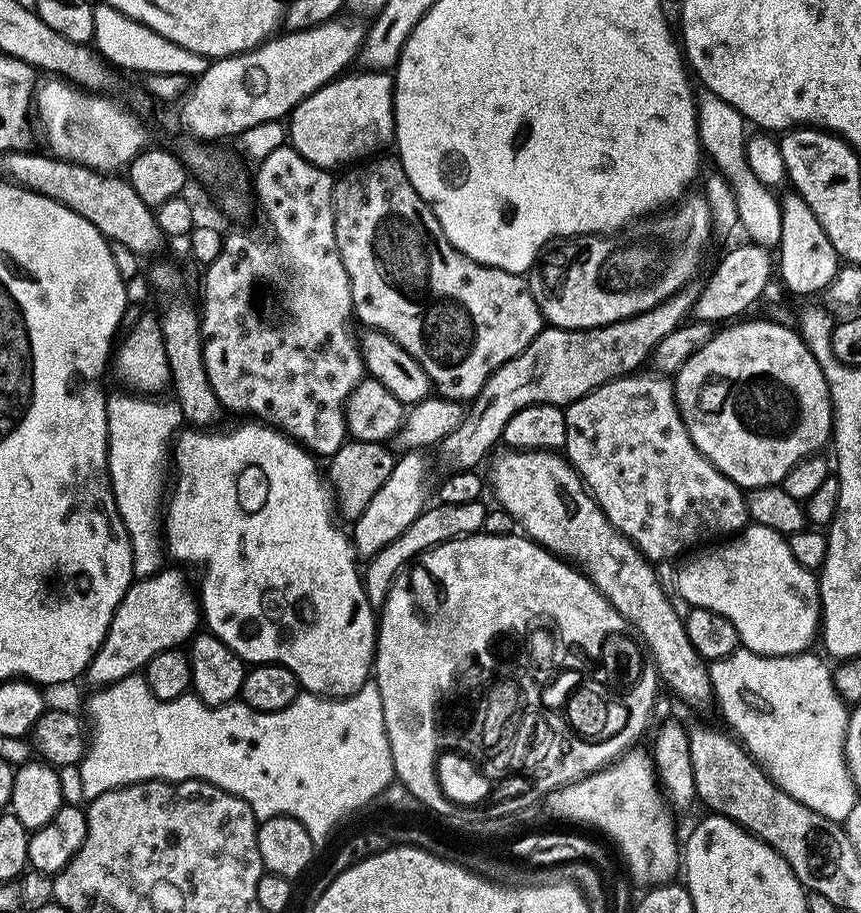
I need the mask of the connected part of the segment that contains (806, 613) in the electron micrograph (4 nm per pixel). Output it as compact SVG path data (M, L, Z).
M749 523L743 532L731 537L727 542L713 543L696 555L688 558L693 558L693 560L685 559L683 561L685 564L680 564L676 569L675 591L678 593L679 599L684 600L692 608L705 608L711 612L722 614L722 618L726 618L730 622L730 626L734 626L734 630L738 630L740 643L747 651L757 652L763 656L796 656L800 652L809 651L813 647L812 643L815 640L817 643L820 630L820 586L818 576L813 569L802 566L802 562L798 562L798 558L794 558L794 554L790 554L790 546L783 534L770 530L770 526Z

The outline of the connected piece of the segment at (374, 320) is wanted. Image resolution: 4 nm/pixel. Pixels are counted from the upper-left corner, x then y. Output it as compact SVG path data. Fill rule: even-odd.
M384 154L379 158L372 158L367 162L360 162L355 166L349 167L343 174L335 177L332 186L334 234L338 242L338 254L342 258L342 266L346 266L346 274L350 282L352 311L355 319L359 323L361 320L365 324L363 326L365 329L384 332L394 342L398 342L398 346L402 346L402 350L410 353L422 366L422 370L426 370L426 374L432 380L435 391L441 397L447 400L471 402L475 400L482 390L482 386L488 380L488 376L494 370L498 370L498 366L510 362L510 358L522 354L522 350L526 350L526 346L530 346L530 342L534 342L534 338L546 327L544 315L538 310L538 302L534 302L534 294L530 294L527 279L523 275L507 272L506 270L498 270L497 268L474 262L462 255L450 243L438 222L438 218L434 218L430 206L418 194L418 190L414 190L414 186L410 186L410 178L406 178L406 170L402 166L400 159L395 155L388 155Z

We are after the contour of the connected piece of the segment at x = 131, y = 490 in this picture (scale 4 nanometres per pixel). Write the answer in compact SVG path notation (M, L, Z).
M128 390L119 391L120 392L114 394L111 393L111 395L108 396L108 473L110 474L110 482L112 483L112 493L114 494L116 509L122 518L122 522L126 526L128 537L132 543L132 571L137 577L141 578L153 576L162 568L162 563L160 563L160 552L162 556L162 497L166 492L166 484L164 488L164 464L166 468L166 465L170 460L170 445L177 433L181 431L185 419L182 410L176 405L175 399L168 398L168 400L156 400L160 398L153 398L148 394L133 394Z

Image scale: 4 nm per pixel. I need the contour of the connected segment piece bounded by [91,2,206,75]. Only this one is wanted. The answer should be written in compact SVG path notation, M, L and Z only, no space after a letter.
M100 2L92 9L94 14L94 34L91 43L97 52L115 69L129 68L134 74L161 72L162 74L199 74L206 67L205 57L194 54L150 30L142 22L111 8L106 2Z

